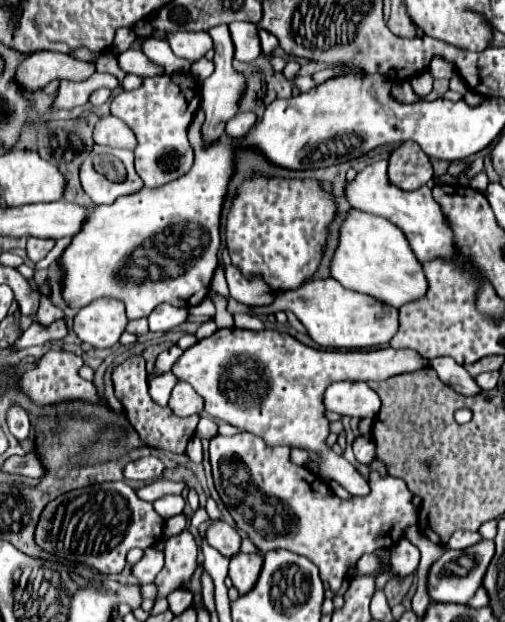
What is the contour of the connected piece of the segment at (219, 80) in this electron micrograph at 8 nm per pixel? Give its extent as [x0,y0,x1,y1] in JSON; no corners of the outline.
[201,25,247,141]

